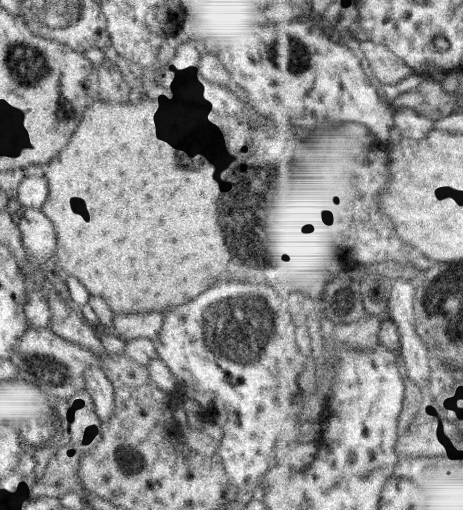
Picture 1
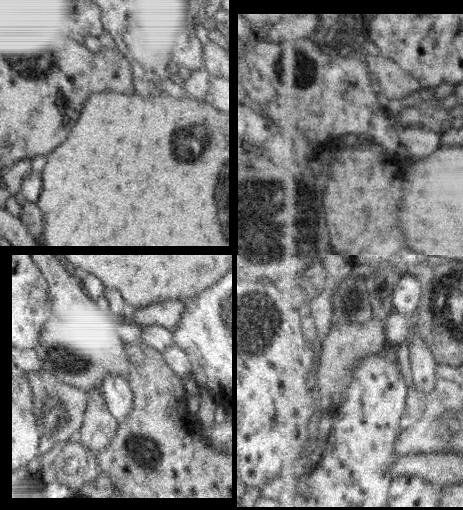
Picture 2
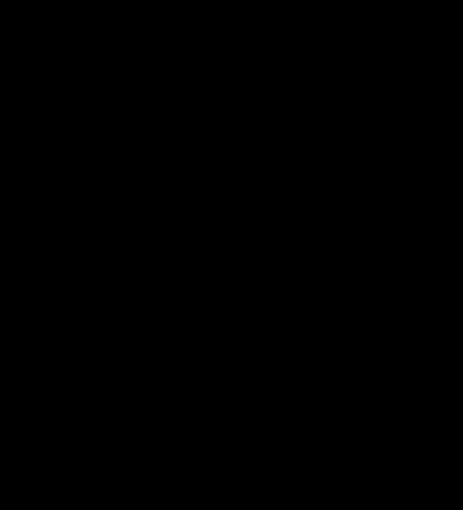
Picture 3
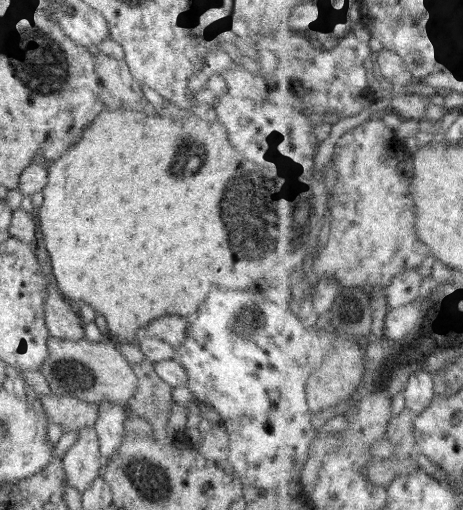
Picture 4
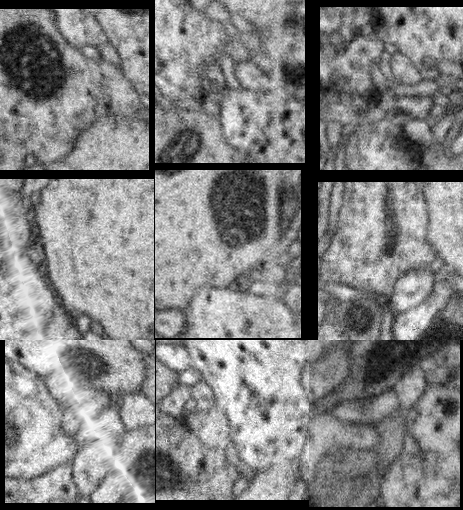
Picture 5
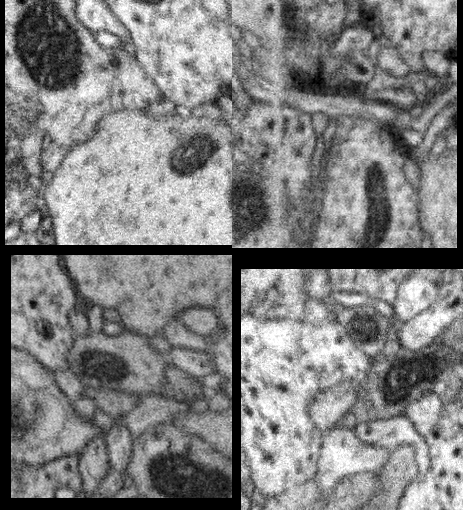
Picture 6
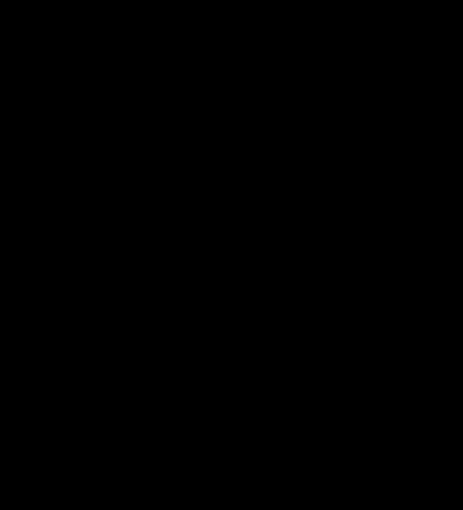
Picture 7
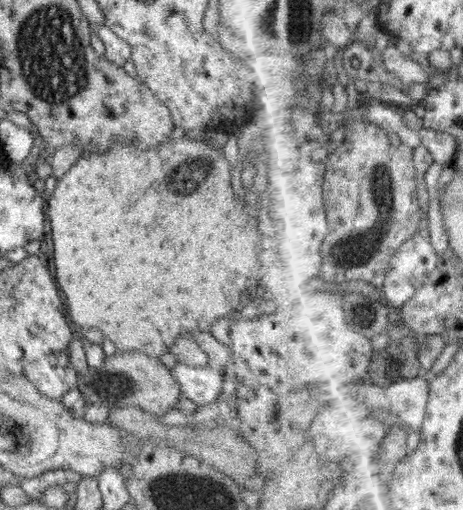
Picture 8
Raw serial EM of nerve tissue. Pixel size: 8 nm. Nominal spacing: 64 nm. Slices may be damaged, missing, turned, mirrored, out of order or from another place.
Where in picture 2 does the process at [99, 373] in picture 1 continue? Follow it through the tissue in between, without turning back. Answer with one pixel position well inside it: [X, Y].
[116, 390]

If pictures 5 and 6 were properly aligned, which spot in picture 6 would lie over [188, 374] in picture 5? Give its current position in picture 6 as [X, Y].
[201, 378]

